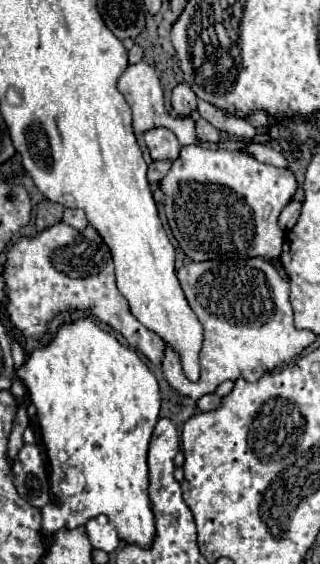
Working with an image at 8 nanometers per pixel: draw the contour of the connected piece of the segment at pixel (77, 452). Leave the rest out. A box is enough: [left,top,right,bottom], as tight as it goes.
[16,318,160,548]

